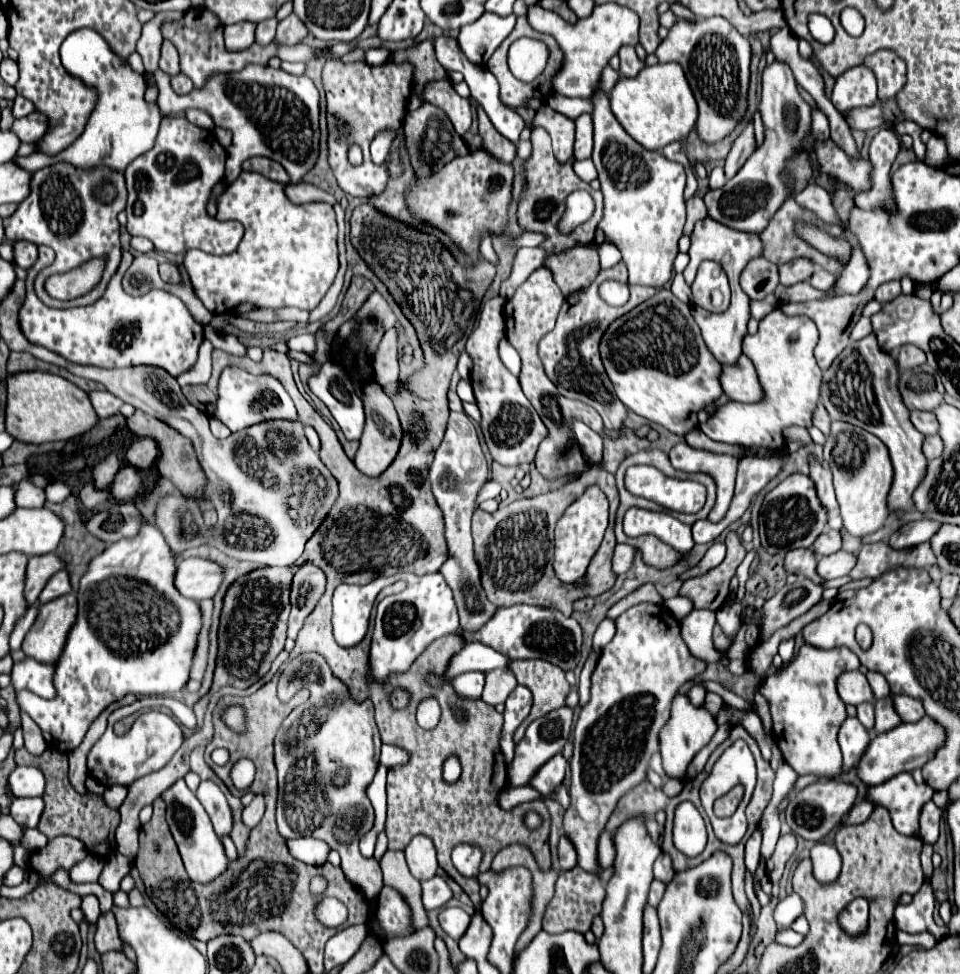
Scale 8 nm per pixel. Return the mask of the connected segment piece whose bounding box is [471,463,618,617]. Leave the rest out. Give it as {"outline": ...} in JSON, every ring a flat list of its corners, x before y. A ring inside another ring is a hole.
{"outline":[[590,463,590,467,572,483,562,485,560,489,548,491,544,495,518,499,506,507,500,507,496,515,476,509,471,520,471,533,474,540,474,551,476,561,482,571,482,587,488,595,488,599,496,607,510,607,516,603,528,603,528,605,540,605,540,607,552,607,564,613,566,617,572,615,572,605,576,599,582,597,598,597,604,591,608,591,614,581,616,573,612,571,612,553,616,547,614,537,614,526,616,520,616,509,618,509,618,491,614,483,614,475,604,471,602,465],[588,485,600,485,608,497,609,503,609,525,604,535,604,541,600,549,596,551,588,573,586,573,586,585,574,587,574,585,562,585,562,581,554,579,552,571,552,557,554,557,554,525,558,521,558,515,566,511,566,507,584,493],[498,533,498,543,496,543]]}

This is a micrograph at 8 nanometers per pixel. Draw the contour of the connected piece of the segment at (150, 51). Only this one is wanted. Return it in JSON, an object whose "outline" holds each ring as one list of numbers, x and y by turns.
{"outline":[[160,11,150,19,150,23,144,23,142,27,142,37,138,39,138,53,144,59,146,73,154,73,158,69,158,59,160,59,160,45,162,45,162,23,175,18,182,18,184,13]]}

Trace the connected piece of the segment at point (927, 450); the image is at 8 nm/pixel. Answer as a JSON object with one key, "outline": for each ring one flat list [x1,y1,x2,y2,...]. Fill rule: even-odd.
{"outline":[[930,435,924,439,922,443,922,453,926,455,926,459,934,459,938,455,942,455,942,441,938,435]]}

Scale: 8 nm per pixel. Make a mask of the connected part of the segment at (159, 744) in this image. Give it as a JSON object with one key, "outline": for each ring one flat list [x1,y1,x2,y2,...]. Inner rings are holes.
{"outline":[[138,699,132,705,118,707,116,711,112,711,108,717,106,733,96,741,96,745,88,753,88,759,86,759,88,773,96,781,100,781,102,785,106,785,106,779,108,779,108,785,116,785,116,783,118,785,130,785,134,779,162,769,184,741,180,725,172,717,168,717,164,713,156,713,156,711,140,715,126,735,122,735,122,737,114,735,114,729,112,729,114,723,118,719,134,713,138,707,144,707,144,699]]}

